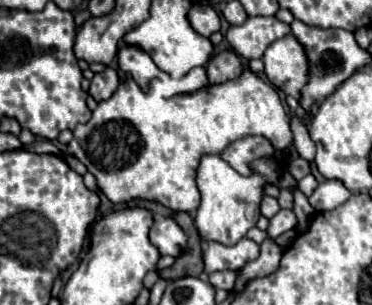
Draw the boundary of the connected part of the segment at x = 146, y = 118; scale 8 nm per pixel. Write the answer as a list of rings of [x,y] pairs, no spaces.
[[[243,69],[241,75],[231,81],[207,85],[195,93],[183,93],[169,99],[155,95],[153,87],[143,91],[131,77],[127,77],[109,99],[99,101],[93,117],[85,125],[77,125],[73,129],[73,137],[79,141],[79,145],[67,145],[67,151],[95,175],[99,189],[113,203],[127,203],[141,197],[153,199],[171,211],[195,211],[199,207],[195,177],[201,155],[221,153],[221,149],[225,149],[229,143],[249,135],[263,135],[275,149],[283,151],[293,143],[289,121],[291,115],[285,113],[277,91],[249,69]]]

